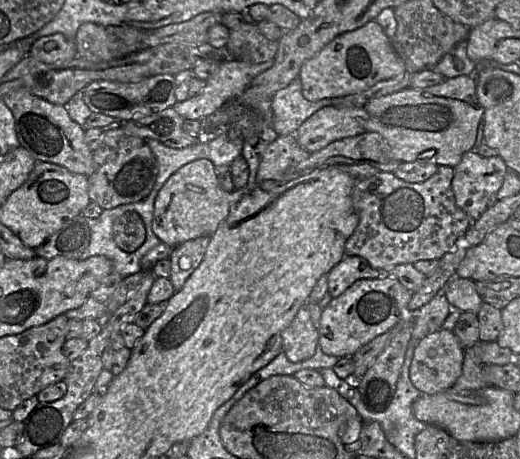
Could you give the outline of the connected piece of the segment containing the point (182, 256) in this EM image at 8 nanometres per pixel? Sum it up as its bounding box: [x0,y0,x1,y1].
[169,237,210,291]

